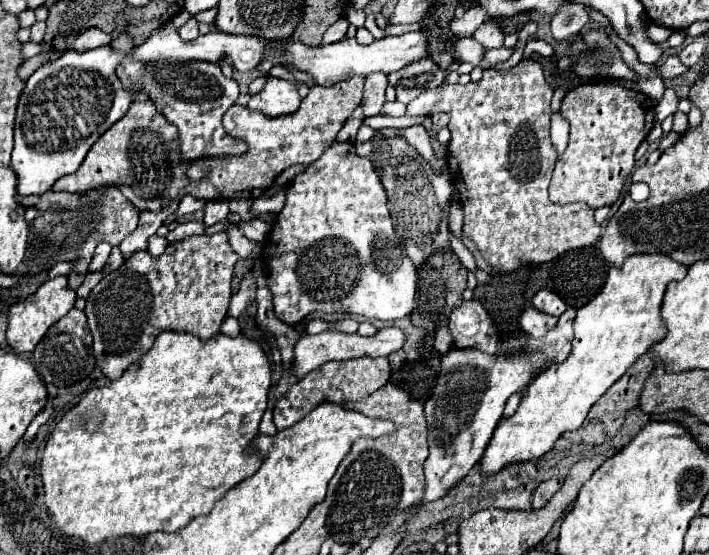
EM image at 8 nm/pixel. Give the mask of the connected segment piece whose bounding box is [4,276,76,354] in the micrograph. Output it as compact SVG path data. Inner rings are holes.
M56 276L52 280L46 280L36 292L32 292L30 296L26 296L24 300L20 302L12 302L10 306L4 306L6 314L8 314L8 330L6 330L6 340L8 340L8 346L18 352L18 354L24 354L24 352L32 352L34 346L42 340L42 336L46 334L46 330L58 322L58 318L66 316L66 312L74 306L74 300L76 300L76 292L74 290L68 290L66 288L68 280L66 276Z

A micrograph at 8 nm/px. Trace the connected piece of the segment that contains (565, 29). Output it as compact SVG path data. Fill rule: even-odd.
M570 4L552 18L552 36L556 40L568 40L588 24L584 4Z

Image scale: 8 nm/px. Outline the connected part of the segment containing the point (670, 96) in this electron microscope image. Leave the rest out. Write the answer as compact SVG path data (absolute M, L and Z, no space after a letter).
M668 86L668 88L666 88L666 94L664 94L664 98L662 98L662 102L656 106L656 120L662 122L666 116L677 112L677 105L678 97L676 92L672 89L672 86Z

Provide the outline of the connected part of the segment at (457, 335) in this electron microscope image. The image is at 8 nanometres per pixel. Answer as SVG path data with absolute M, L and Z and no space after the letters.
M464 300L452 314L448 324L454 348L478 348L494 354L500 332L494 328L488 312L478 300Z

